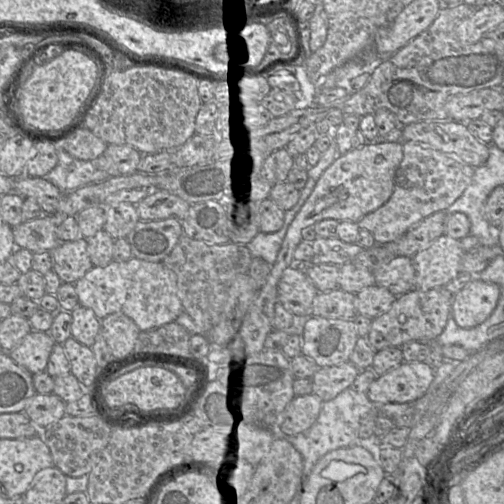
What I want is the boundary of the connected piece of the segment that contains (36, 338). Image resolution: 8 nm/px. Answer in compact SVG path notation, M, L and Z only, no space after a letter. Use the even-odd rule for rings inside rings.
M32 330L9 352L9 356L16 364L33 375L45 371L55 344L48 332Z

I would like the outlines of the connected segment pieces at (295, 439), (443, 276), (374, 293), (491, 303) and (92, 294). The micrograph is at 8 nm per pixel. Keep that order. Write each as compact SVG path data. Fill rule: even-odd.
M346 388L335 398L324 401L314 424L306 431L286 437L303 459L302 479L307 479L316 462L326 453L350 445L360 444L359 425L361 418L374 407L365 392Z
M443 234L414 254L415 287L444 287L458 273L463 253L459 240Z
M374 284L355 294L354 306L357 314L373 319L386 312L395 298L387 288Z
M474 277L453 295L451 316L462 328L475 327L491 315L499 296L500 288L497 284Z
M136 257L127 261L113 260L106 266L93 266L74 285L79 304L91 309L100 320L114 313L123 313L135 322L141 332L174 322L184 311L176 275L162 262L150 262Z

